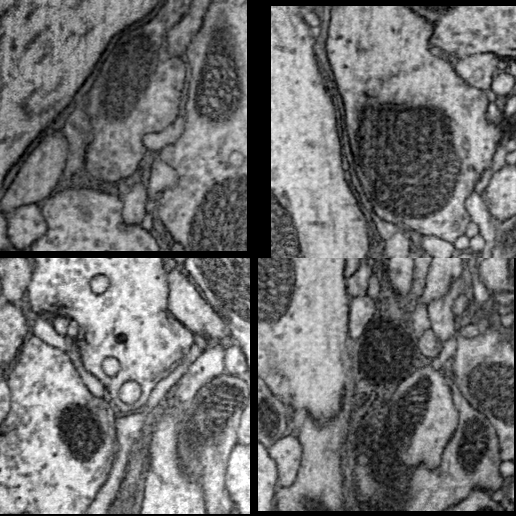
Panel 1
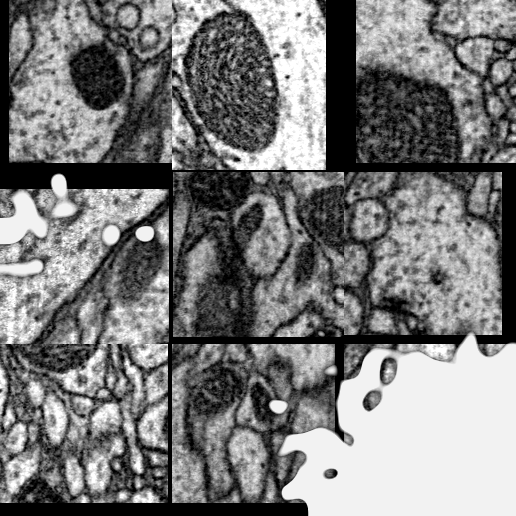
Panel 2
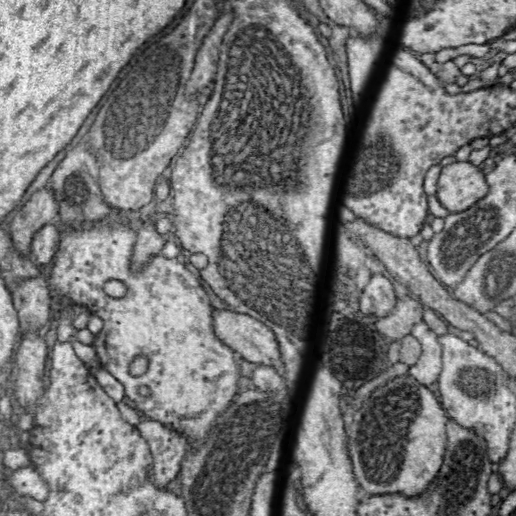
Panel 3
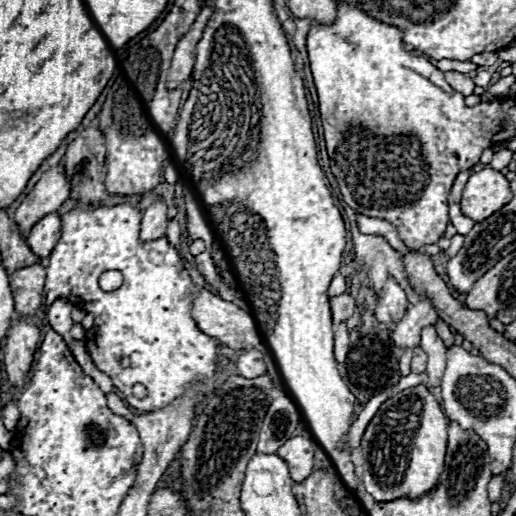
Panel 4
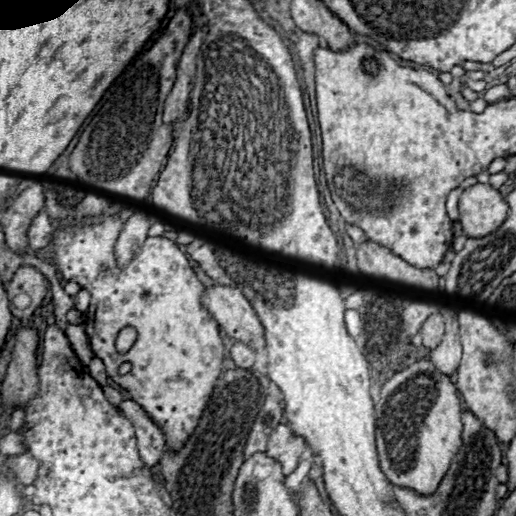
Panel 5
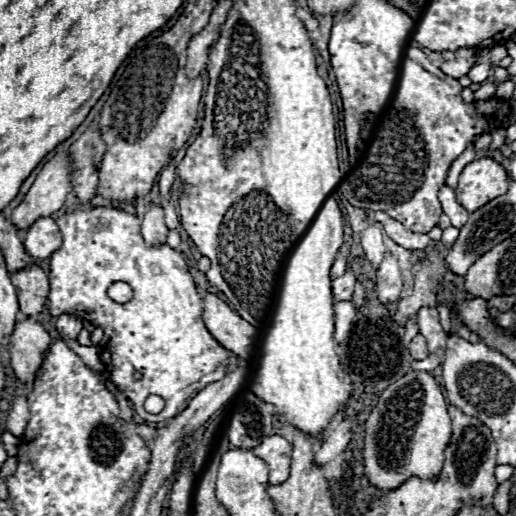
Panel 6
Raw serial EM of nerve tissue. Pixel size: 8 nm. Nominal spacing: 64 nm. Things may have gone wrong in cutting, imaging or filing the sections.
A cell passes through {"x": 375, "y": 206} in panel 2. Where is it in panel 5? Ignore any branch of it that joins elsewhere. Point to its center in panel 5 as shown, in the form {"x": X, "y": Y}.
{"x": 41, "y": 230}

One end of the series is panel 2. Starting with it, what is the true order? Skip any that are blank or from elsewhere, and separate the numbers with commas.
2, 1, 6, 4, 3, 5

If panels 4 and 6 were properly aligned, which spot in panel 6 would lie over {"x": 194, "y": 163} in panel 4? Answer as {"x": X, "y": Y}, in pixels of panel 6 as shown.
{"x": 219, "y": 157}

